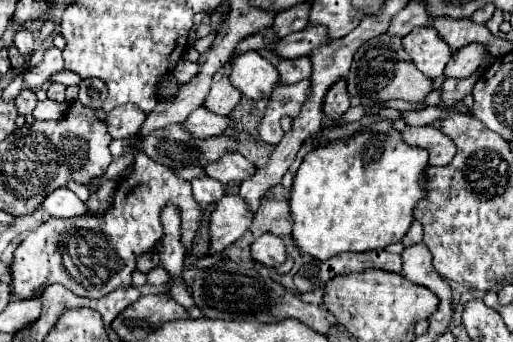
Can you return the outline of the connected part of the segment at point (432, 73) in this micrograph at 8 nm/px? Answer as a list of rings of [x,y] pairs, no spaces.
[[[434,27],[412,29],[412,33],[408,33],[408,37],[402,39],[402,45],[410,53],[416,67],[432,79],[444,73],[444,67],[452,55],[448,45],[444,45],[444,41],[436,37]]]

